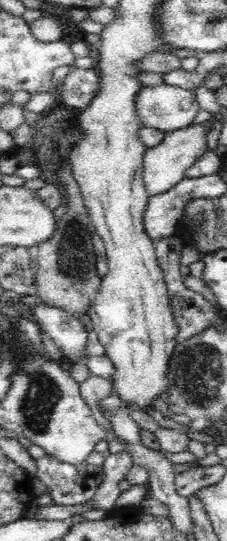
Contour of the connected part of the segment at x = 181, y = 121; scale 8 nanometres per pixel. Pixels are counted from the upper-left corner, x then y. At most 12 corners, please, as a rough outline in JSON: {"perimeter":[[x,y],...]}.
{"perimeter":[[142,87],[133,99],[139,123],[165,133],[192,125],[194,91]]}

